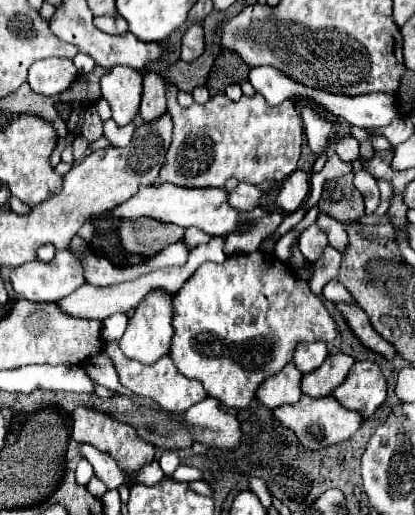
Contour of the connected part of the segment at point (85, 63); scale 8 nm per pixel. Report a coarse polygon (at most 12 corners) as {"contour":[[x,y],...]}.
{"contour":[[78,53],[73,59],[77,71],[90,72],[95,62],[89,55]]}

